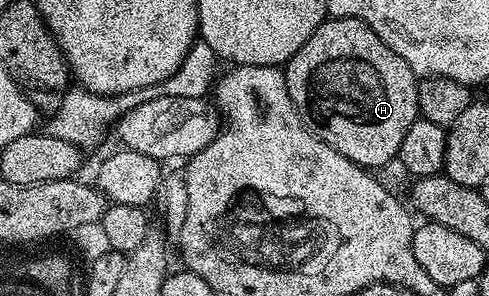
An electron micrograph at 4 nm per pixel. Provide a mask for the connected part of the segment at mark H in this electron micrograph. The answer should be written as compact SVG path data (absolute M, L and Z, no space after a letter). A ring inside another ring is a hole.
M334 16L325 18L302 42L288 63L282 68L286 78L286 86L290 90L290 98L294 102L300 121L306 125L319 140L325 140L338 154L350 158L361 168L377 170L400 155L402 138L406 138L406 130L420 116L418 110L418 77L406 66L366 22L358 18L342 18Z

